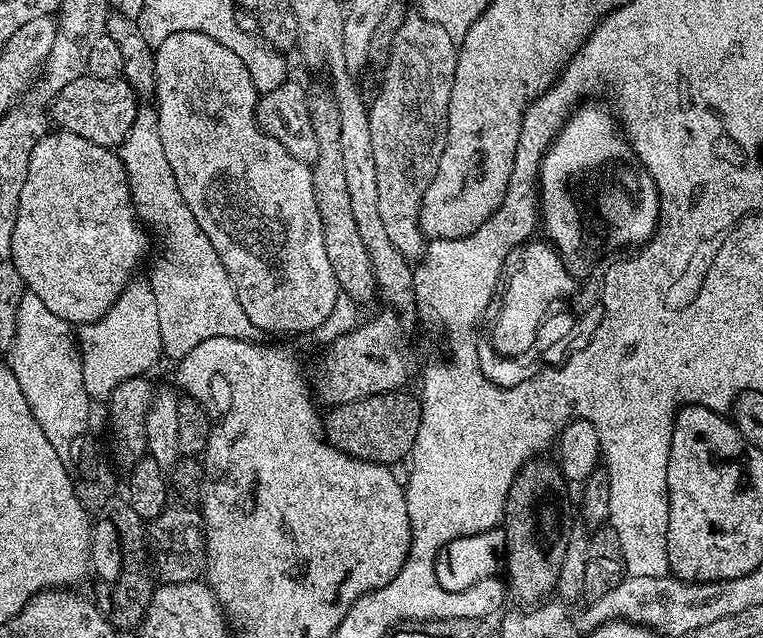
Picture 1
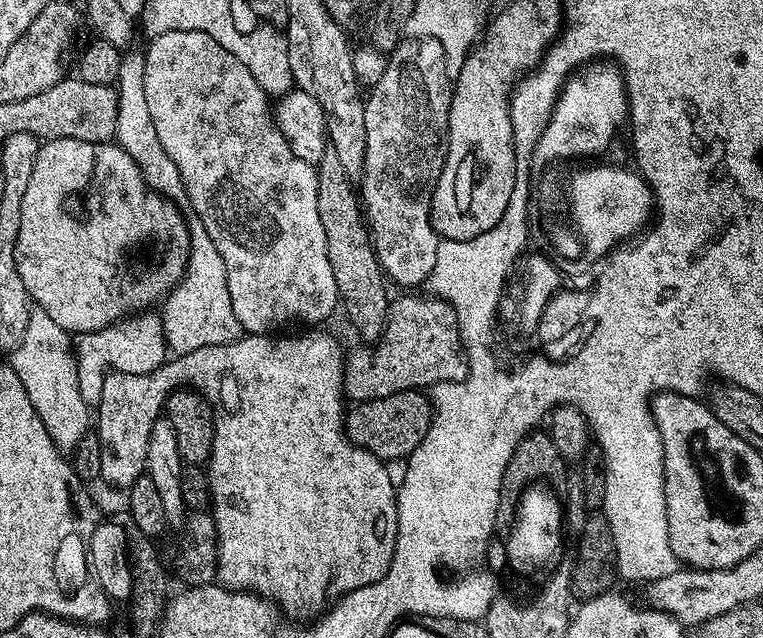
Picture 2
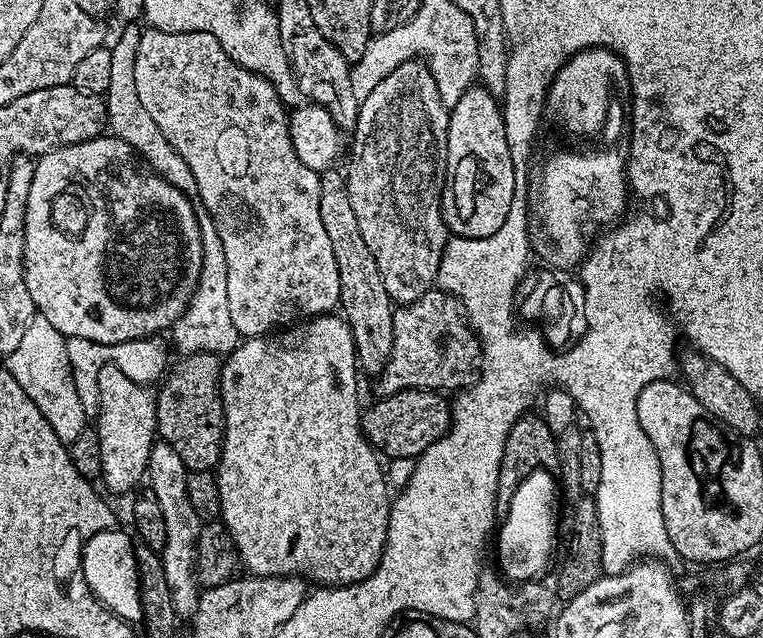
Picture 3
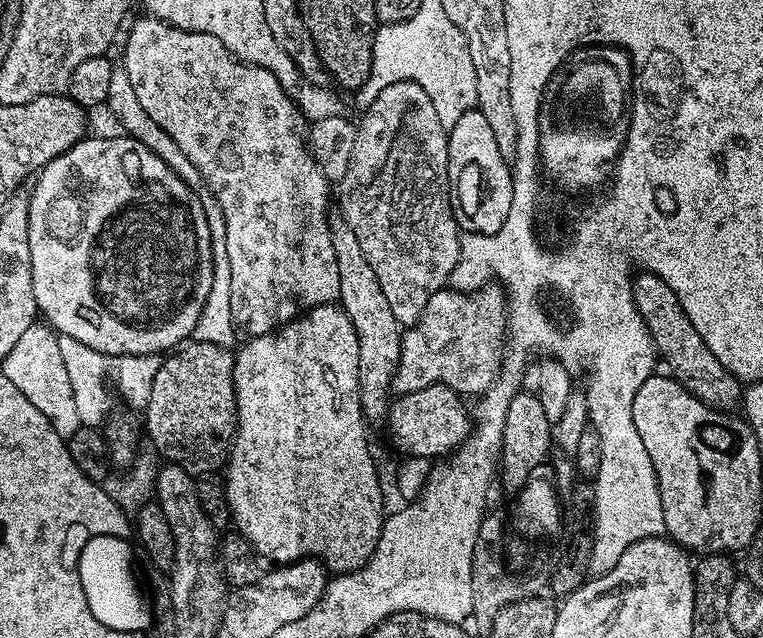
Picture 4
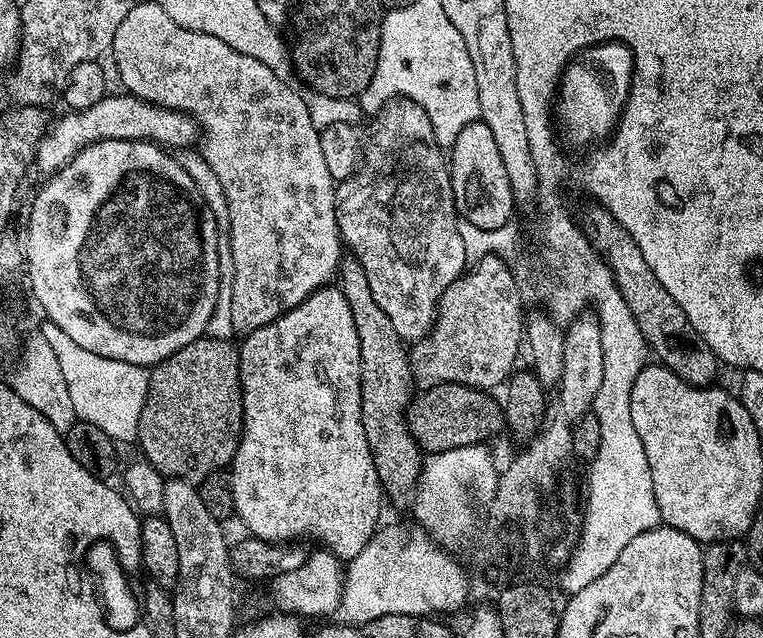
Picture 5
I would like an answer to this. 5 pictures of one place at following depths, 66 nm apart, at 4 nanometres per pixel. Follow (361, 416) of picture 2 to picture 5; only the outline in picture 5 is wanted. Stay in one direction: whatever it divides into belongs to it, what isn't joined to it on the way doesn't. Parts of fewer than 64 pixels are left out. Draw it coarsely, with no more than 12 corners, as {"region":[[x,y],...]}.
{"region":[[439,384],[408,406],[425,453],[489,442],[505,431],[487,391]]}

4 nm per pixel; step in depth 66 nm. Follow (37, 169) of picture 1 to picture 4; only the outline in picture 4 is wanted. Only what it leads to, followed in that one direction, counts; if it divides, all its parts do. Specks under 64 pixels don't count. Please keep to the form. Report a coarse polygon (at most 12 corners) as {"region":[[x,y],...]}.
{"region":[[127,134],[28,198],[39,315],[107,356],[183,345],[206,210]]}

